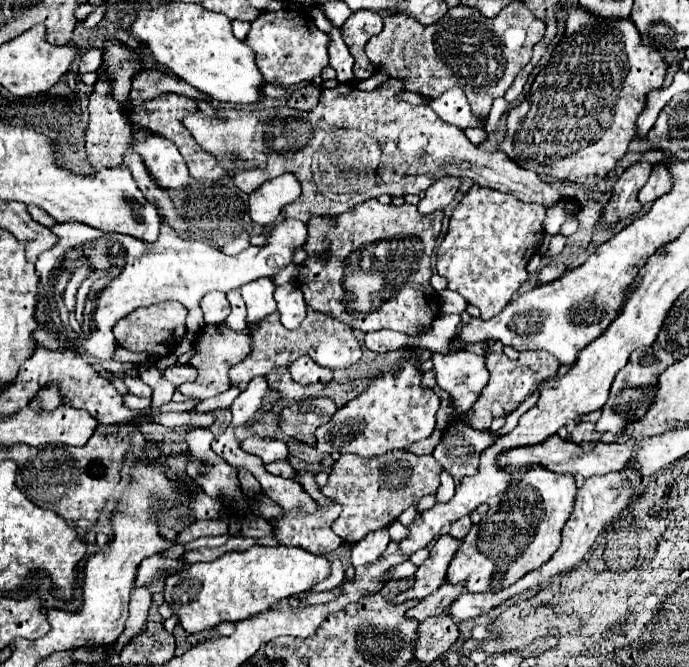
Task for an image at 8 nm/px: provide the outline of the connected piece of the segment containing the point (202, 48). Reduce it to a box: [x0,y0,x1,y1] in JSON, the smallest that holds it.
[130,2,264,104]

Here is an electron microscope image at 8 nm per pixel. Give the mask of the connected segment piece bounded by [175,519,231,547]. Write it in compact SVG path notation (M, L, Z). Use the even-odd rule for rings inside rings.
M221 519L199 520L193 525L179 532L175 544L187 543L192 539L205 536L218 536L218 547L224 545L231 535L228 532L228 524Z

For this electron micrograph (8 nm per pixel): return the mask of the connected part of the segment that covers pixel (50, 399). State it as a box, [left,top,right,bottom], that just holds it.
[34,386,62,410]

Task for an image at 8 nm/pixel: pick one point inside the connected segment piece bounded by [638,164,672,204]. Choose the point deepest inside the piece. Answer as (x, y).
(659, 183)

